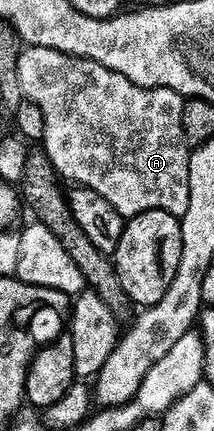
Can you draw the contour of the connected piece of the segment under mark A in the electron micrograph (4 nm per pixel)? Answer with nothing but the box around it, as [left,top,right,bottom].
[18,47,190,220]

